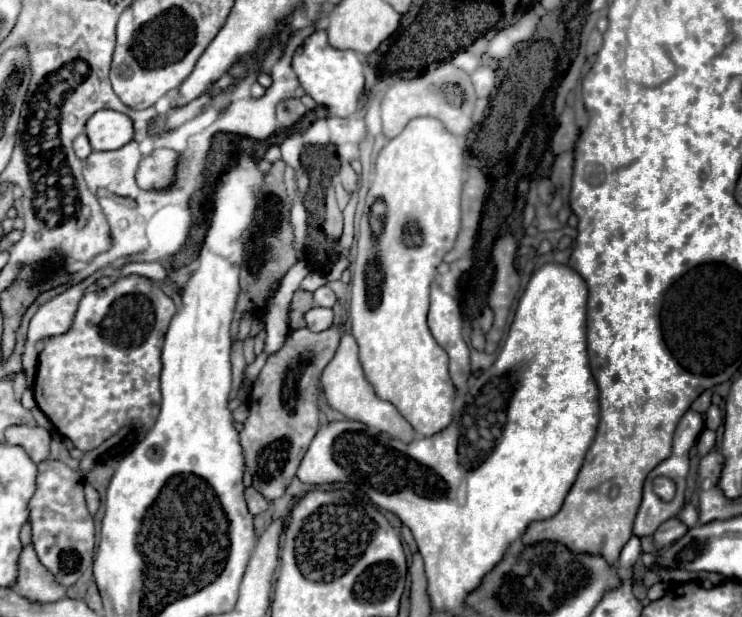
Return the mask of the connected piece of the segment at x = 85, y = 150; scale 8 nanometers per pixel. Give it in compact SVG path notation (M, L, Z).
M80 134L80 136L74 140L74 150L76 150L76 156L78 156L80 160L84 160L84 158L92 152L92 146L90 146L86 134Z

